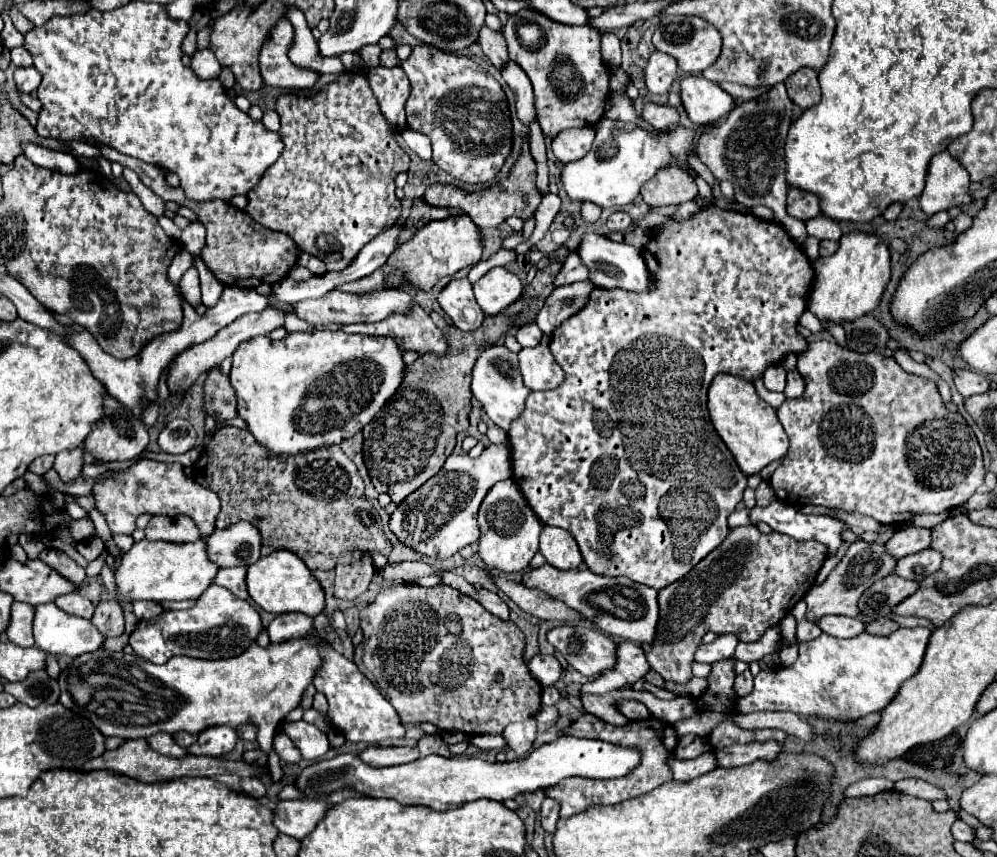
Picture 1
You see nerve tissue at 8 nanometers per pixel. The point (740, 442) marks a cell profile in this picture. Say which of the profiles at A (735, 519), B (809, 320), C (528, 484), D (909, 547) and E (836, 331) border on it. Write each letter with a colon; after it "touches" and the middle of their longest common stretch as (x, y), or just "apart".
A: apart
B: apart
C: touches (713, 424)
D: apart
E: apart

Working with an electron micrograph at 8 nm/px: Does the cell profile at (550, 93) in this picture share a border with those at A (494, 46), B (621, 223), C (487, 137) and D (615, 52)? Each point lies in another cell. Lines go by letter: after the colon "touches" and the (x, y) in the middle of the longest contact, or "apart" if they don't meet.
A: touches (506, 44)
B: apart
C: apart
D: touches (601, 53)

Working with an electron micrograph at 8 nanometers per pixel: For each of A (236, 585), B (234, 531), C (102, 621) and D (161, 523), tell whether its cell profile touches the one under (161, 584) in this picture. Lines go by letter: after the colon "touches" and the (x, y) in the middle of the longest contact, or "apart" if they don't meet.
A: touches (214, 576)
B: touches (207, 554)
C: touches (119, 603)
D: touches (171, 541)

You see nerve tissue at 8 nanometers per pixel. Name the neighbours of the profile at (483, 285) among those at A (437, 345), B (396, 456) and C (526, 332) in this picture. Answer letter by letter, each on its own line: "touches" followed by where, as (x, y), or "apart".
A: apart
B: touches (506, 306)
C: apart

